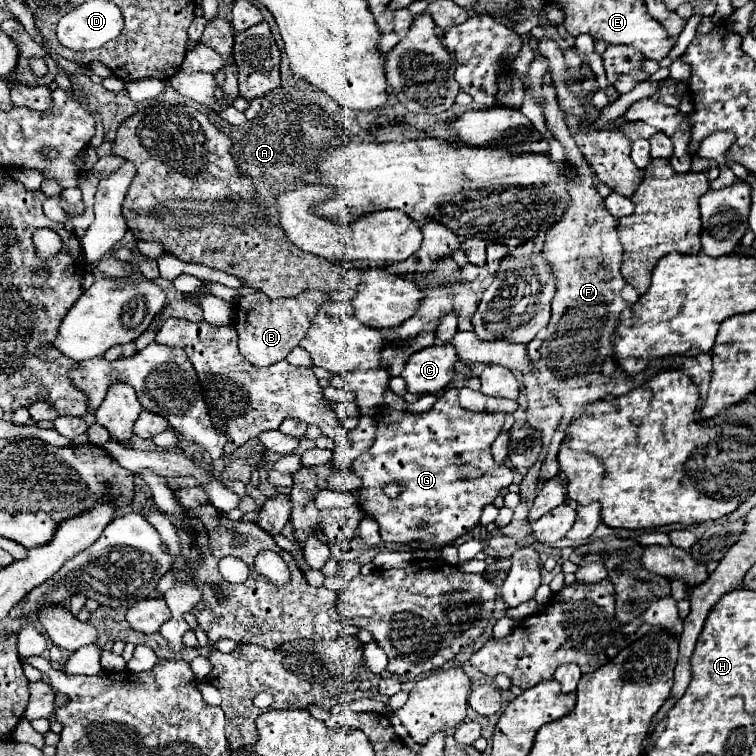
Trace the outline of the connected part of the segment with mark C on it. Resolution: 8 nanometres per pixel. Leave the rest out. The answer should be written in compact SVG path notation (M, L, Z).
M452 344L428 346L414 352L404 364L402 378L412 394L434 394L446 388L454 376L454 364L458 362L456 348Z

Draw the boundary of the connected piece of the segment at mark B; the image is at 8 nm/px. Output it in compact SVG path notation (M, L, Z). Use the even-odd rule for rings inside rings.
M306 290L294 298L272 300L264 292L250 292L242 296L236 304L236 330L238 330L238 348L242 356L254 366L270 366L278 360L284 360L292 348L300 344L306 336L316 308L328 300L328 294L318 290Z

